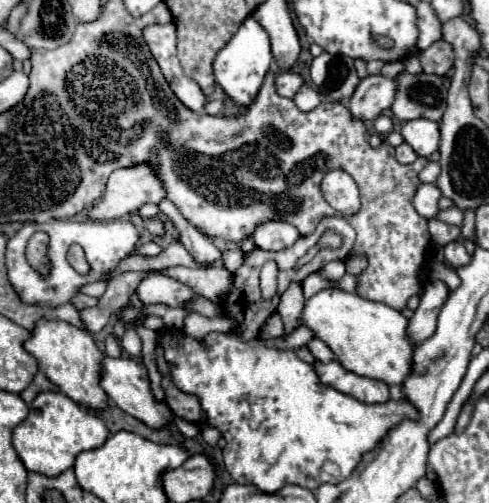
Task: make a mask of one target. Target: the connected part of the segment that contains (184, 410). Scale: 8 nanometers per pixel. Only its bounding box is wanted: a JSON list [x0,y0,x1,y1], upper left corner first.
[157,347,203,423]

